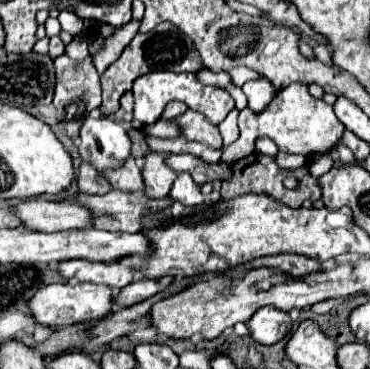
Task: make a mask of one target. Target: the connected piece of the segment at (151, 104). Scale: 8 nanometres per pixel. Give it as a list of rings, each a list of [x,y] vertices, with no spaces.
[[[149,72],[145,76],[139,76],[133,82],[133,94],[135,94],[135,110],[133,116],[137,122],[143,124],[153,124],[161,118],[163,108],[167,106],[167,102],[171,100],[181,100],[185,102],[191,110],[197,110],[201,114],[205,114],[211,124],[221,124],[221,120],[225,120],[227,112],[235,108],[235,100],[229,96],[227,90],[219,88],[219,86],[205,86],[197,80],[195,74],[175,74],[175,72]]]

